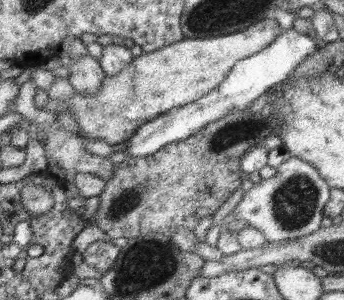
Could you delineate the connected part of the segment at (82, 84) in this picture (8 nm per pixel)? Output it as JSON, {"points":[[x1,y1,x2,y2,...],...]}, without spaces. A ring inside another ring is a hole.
{"points":[[79,56,67,66,70,75,67,77,75,92,80,95,94,95,101,89,105,71,100,67,98,58]]}

